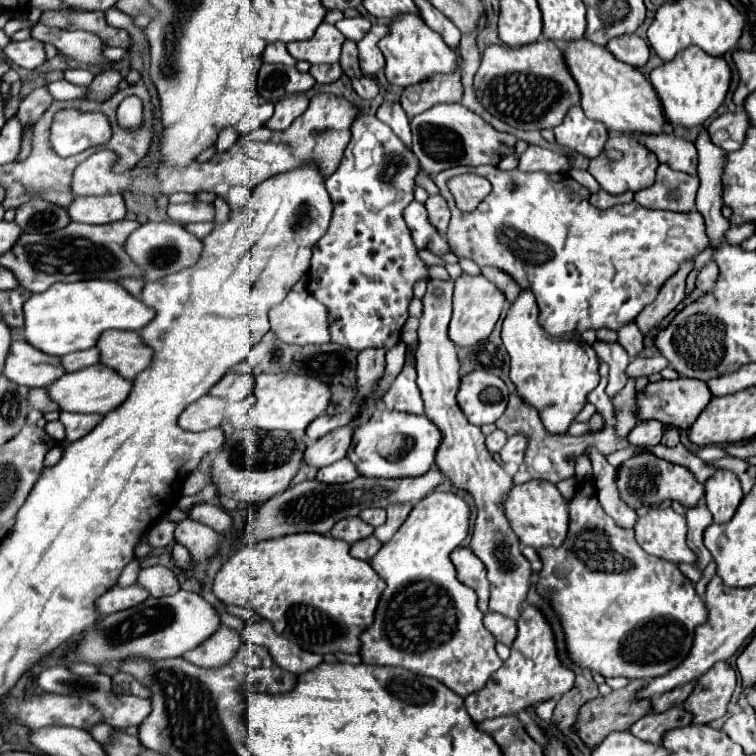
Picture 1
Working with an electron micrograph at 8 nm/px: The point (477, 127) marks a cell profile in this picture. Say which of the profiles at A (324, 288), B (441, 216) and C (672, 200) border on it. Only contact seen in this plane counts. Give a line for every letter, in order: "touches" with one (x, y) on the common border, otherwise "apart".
A: touches (416, 157)
B: apart
C: apart

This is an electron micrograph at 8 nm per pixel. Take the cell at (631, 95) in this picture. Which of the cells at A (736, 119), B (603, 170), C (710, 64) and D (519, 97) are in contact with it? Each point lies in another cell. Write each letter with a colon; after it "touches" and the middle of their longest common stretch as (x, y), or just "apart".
A: apart
B: touches (620, 133)
C: touches (659, 101)
D: touches (571, 75)

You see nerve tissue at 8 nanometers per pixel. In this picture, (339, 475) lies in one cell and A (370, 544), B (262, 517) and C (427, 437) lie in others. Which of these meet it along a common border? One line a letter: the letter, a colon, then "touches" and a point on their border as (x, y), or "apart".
A: apart
B: touches (336, 483)
C: touches (354, 464)

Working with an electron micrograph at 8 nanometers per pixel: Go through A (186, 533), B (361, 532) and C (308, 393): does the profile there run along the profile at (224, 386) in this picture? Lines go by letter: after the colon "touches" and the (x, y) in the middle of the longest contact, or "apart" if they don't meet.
A: apart
B: apart
C: touches (254, 387)

